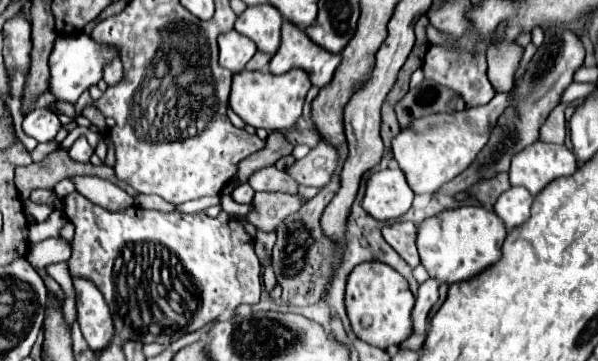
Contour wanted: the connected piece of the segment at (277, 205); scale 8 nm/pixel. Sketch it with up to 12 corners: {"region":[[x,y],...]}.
{"region":[[255,193],[247,219],[263,231],[303,205],[301,195]]}

